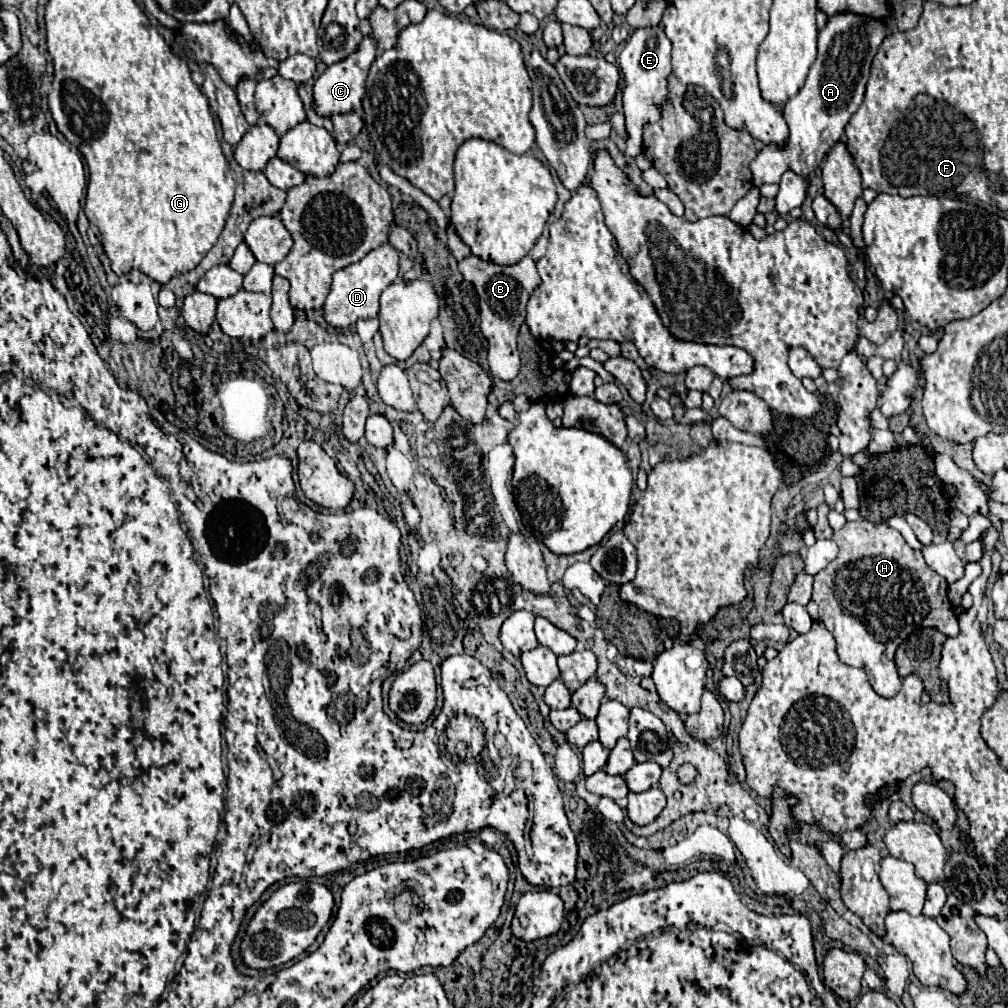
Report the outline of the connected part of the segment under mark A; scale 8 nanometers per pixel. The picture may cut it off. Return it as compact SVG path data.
M837 14L829 18L827 26L819 32L817 60L809 70L807 82L783 106L783 118L789 126L789 140L785 146L763 146L751 162L753 184L757 188L763 184L779 184L787 170L793 170L799 176L809 176L823 162L827 152L843 138L849 118L863 102L869 66L885 36L885 22L867 16Z

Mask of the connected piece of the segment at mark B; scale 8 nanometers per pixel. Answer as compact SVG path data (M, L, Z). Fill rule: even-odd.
M469 256L459 262L459 270L467 282L475 286L479 298L479 318L481 318L481 332L487 338L487 364L493 378L499 380L513 380L520 371L521 360L517 348L519 326L525 318L525 306L531 296L531 290L541 282L535 262L531 256L525 256L521 262L513 266L499 266L493 262L483 262L477 256Z

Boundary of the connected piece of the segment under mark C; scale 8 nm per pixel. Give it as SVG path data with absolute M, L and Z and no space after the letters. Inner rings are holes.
M365 36L359 50L347 56L345 60L327 66L327 70L315 80L313 86L313 100L315 100L315 112L323 118L331 118L335 114L345 114L345 112L361 112L361 100L365 94L365 80L367 72L375 60L375 48L377 42L373 36Z

